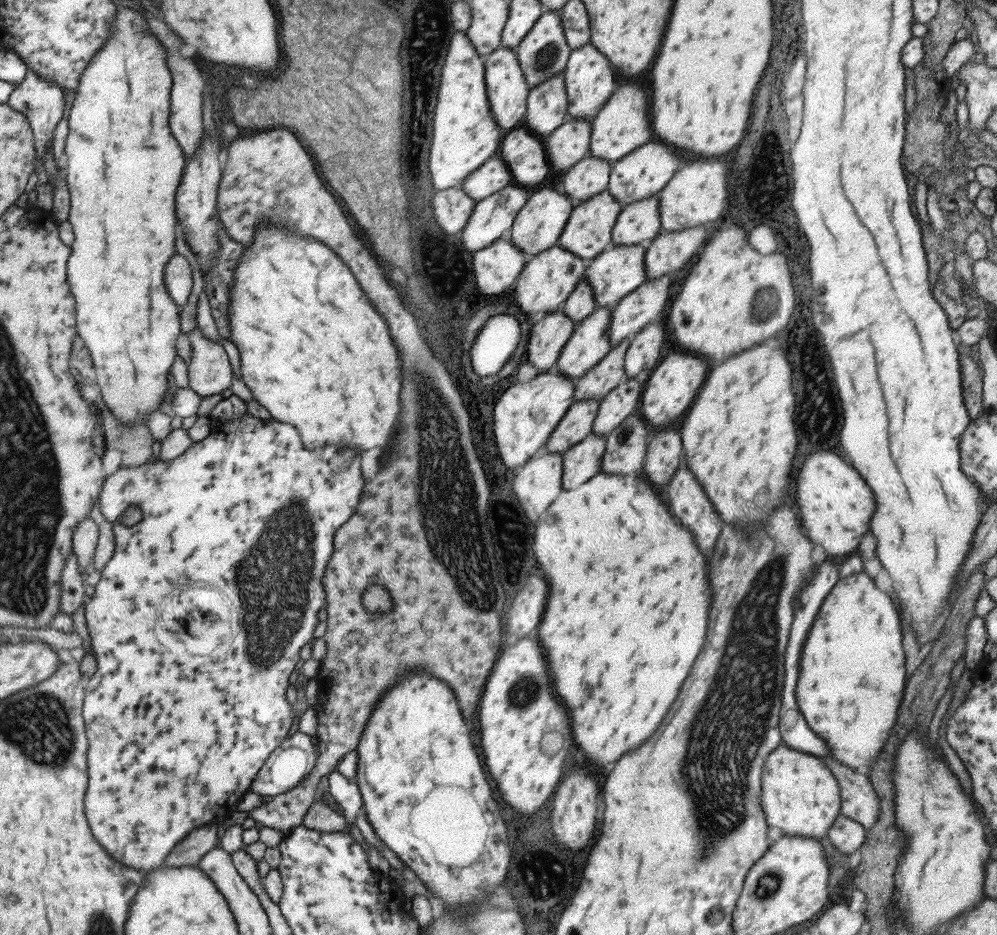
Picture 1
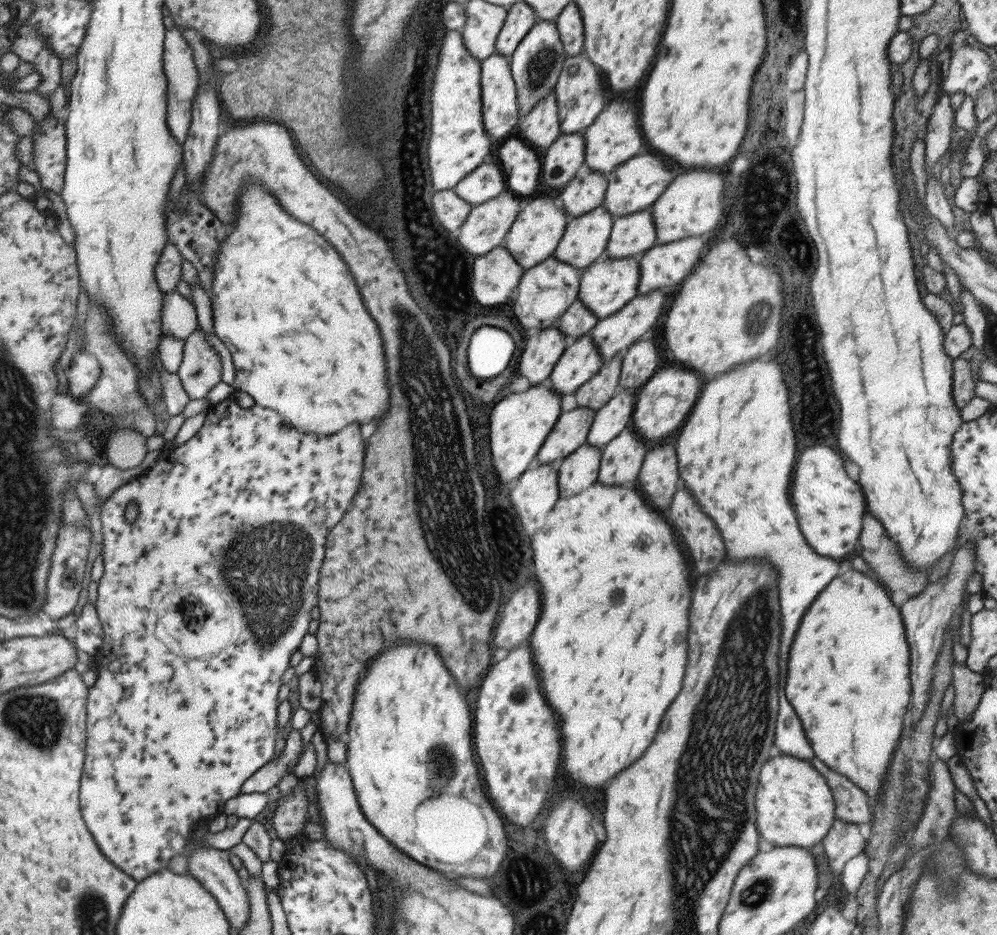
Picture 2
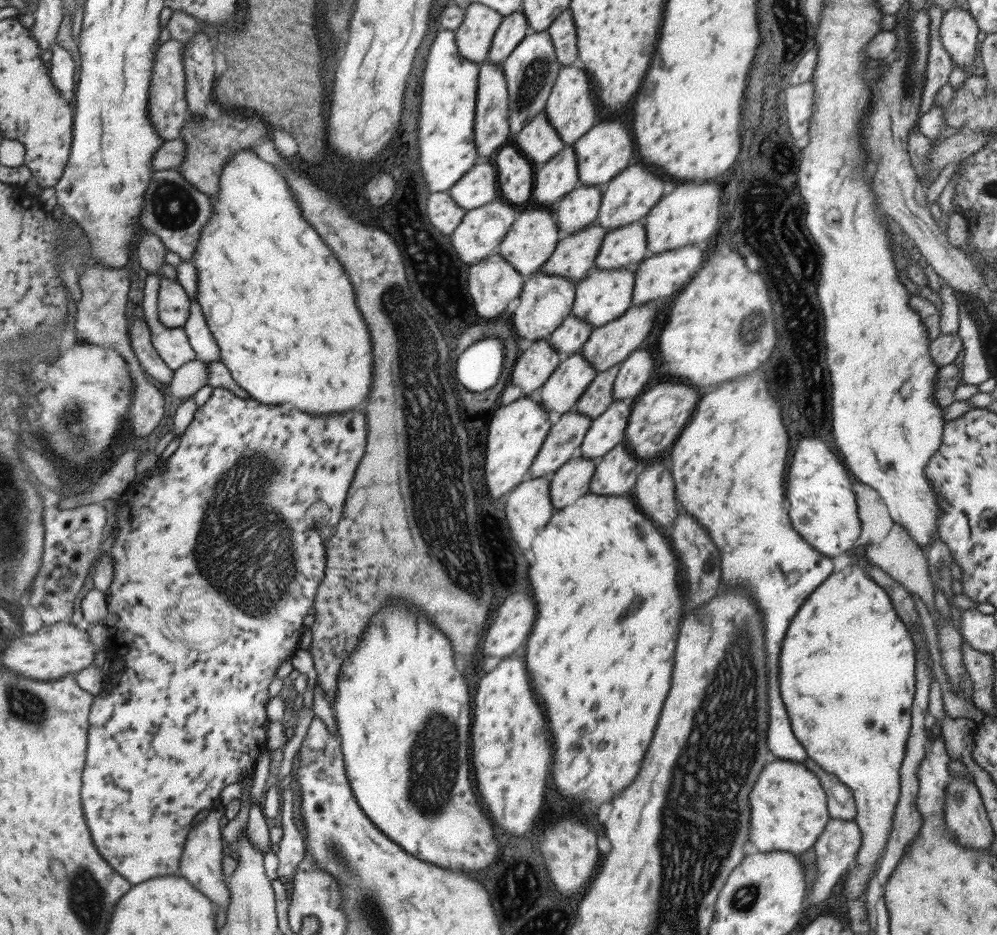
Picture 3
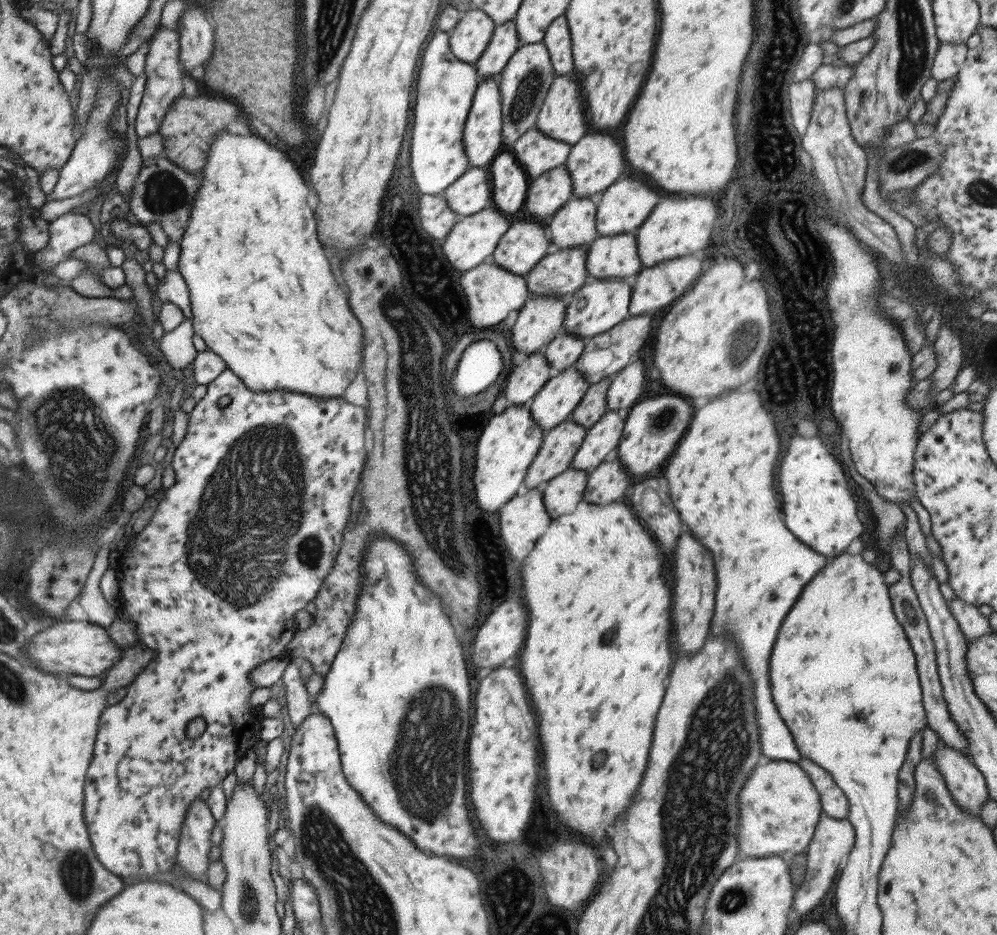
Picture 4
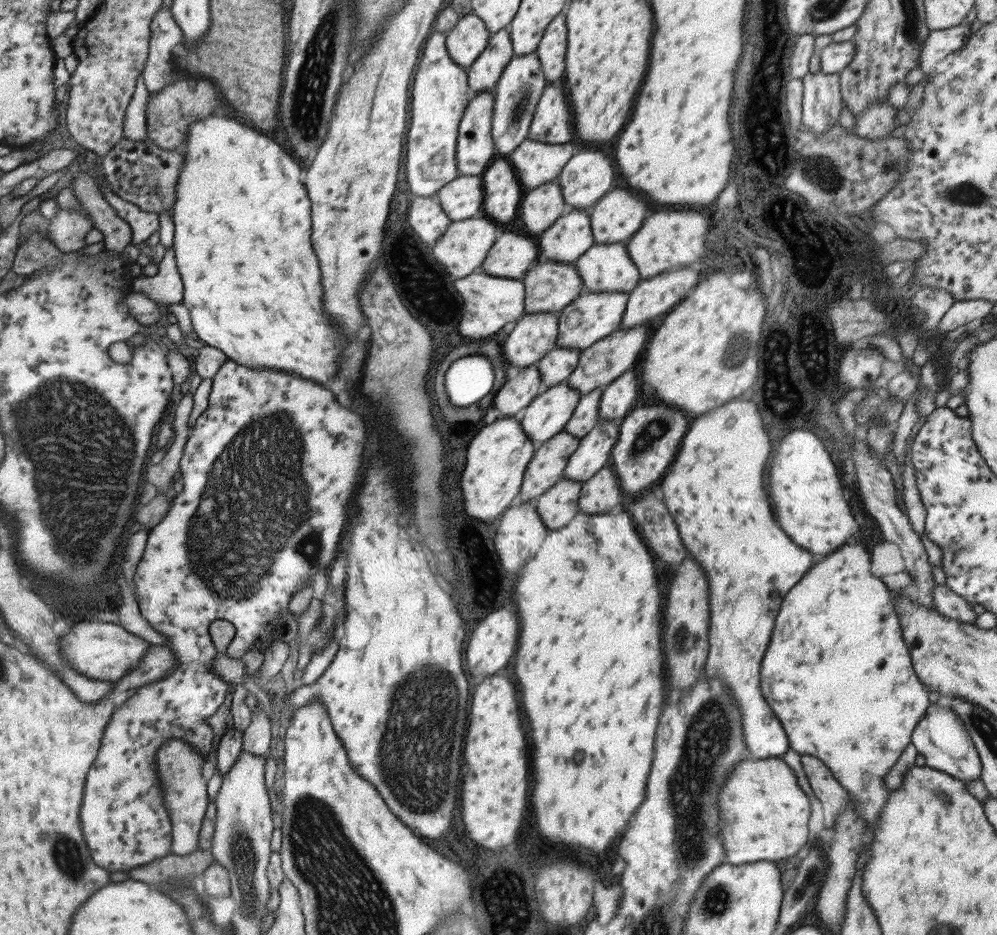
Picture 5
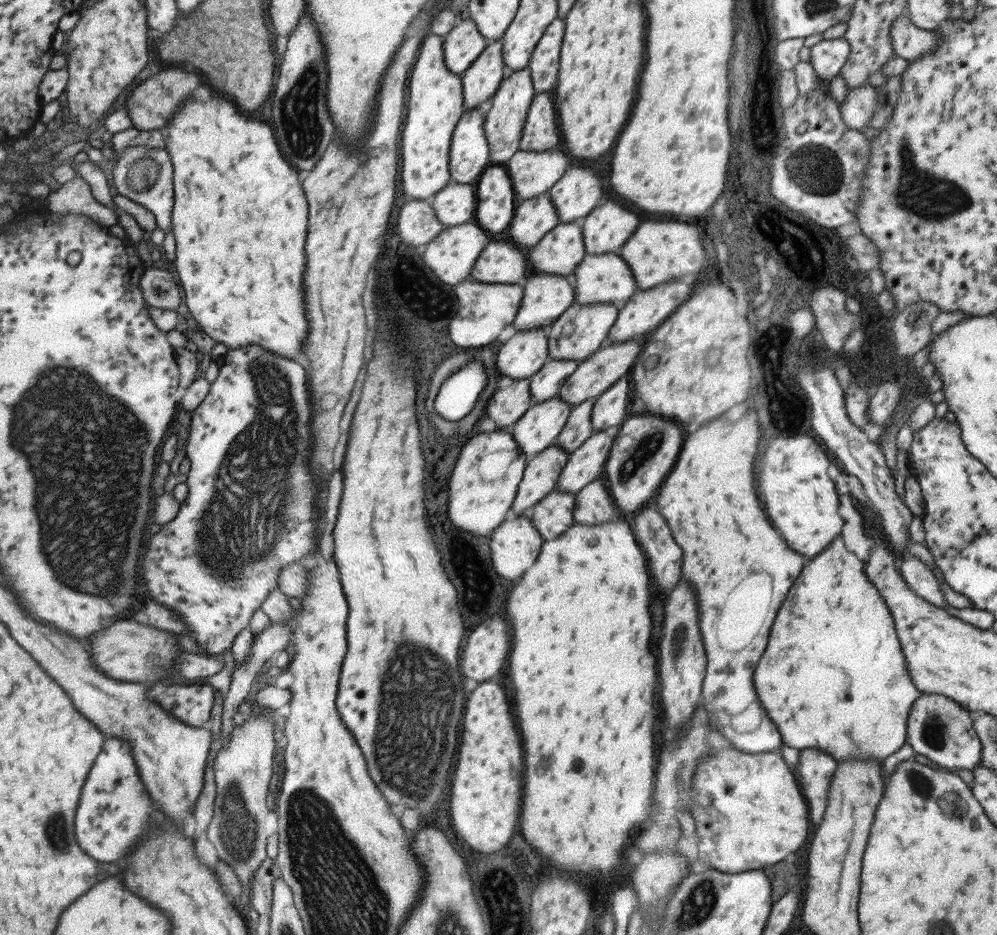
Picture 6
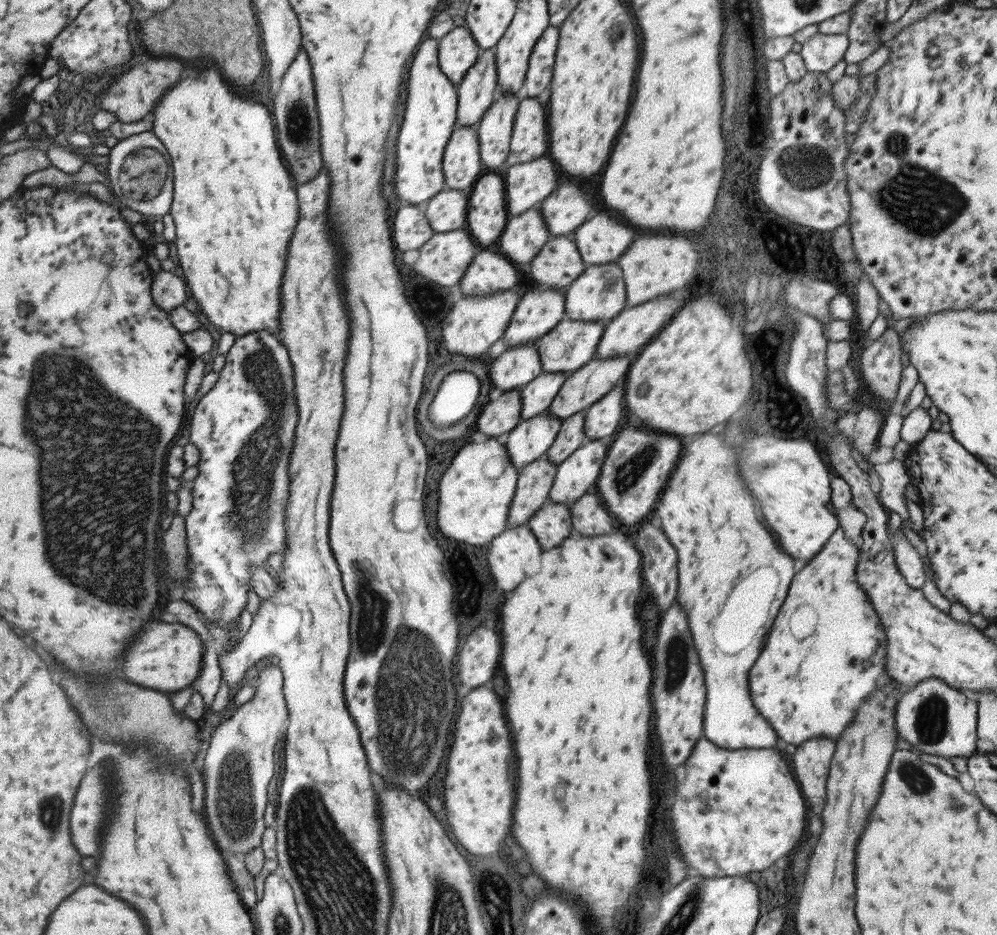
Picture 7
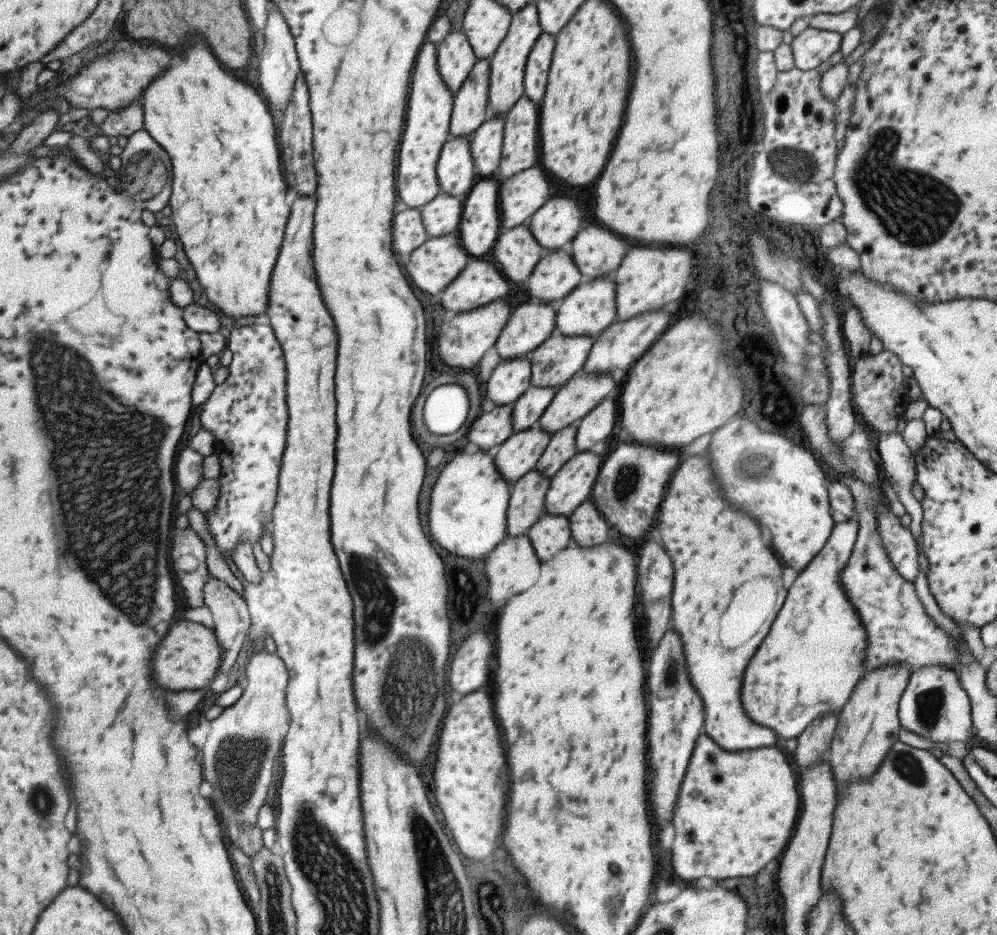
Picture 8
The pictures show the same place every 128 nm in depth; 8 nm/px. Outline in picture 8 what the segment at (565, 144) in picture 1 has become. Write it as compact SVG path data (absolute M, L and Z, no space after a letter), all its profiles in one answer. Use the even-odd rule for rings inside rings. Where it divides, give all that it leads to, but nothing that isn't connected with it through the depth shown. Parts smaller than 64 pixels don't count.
M527 221L505 230L492 247L497 268L511 284L526 280L539 258L546 253L535 243L526 224Z

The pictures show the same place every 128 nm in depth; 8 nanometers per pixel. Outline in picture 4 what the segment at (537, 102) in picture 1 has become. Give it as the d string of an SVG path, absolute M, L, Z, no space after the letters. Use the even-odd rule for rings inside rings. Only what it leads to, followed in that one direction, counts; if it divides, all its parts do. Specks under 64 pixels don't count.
M531 127L508 150L524 170L527 179L532 180L564 164L570 151L570 145L553 140Z

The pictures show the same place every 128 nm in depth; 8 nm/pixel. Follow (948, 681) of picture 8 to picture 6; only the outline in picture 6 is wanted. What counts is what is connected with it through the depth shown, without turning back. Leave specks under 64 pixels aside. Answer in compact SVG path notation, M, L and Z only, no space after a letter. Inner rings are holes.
M921 693L911 703L907 716L906 744L917 754L937 763L942 770L949 773L957 769L972 770L980 762L981 744L971 726L969 711L958 702L937 693Z

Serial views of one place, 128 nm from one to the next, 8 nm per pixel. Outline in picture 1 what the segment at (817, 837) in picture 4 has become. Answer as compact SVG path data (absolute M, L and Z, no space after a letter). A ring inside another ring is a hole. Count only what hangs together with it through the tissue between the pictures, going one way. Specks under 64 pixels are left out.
M838 814L826 832L831 846L842 855L851 855L858 851L864 841L866 829L853 819Z

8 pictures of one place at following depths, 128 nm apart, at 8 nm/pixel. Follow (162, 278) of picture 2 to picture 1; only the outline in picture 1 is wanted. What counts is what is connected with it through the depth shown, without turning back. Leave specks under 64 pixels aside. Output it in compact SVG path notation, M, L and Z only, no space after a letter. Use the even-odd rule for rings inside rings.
M174 253L163 272L164 287L178 308L183 308L189 294L191 294L191 268L189 262L177 253Z

